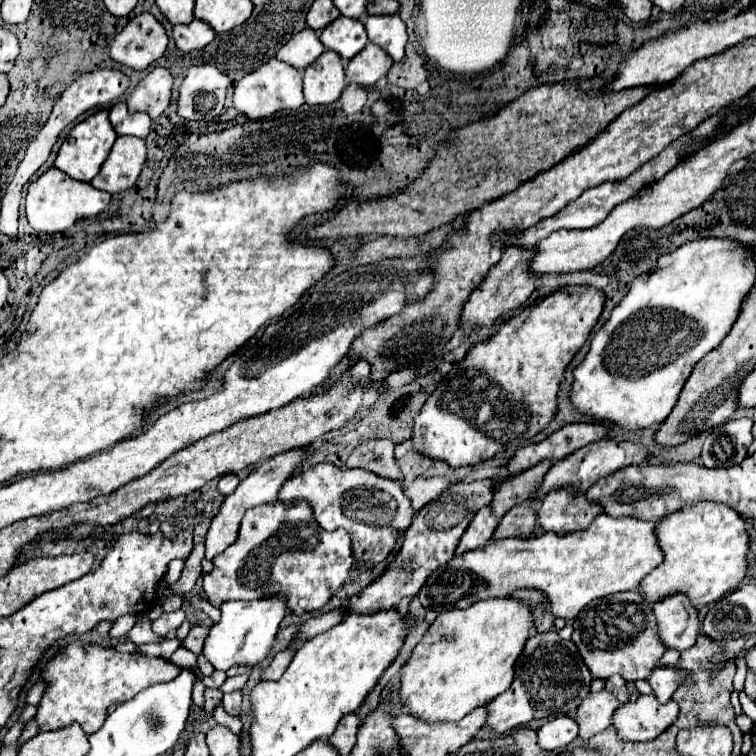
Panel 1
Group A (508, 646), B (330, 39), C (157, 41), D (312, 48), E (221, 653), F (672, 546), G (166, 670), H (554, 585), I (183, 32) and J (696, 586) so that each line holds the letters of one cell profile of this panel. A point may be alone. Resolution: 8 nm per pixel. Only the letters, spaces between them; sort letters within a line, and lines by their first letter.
A
B
C
D
E
F J
G
H
I

